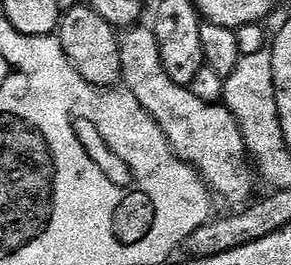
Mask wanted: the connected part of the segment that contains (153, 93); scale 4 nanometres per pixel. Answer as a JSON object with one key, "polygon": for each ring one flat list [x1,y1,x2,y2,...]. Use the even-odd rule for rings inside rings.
{"polygon":[[148,25,130,26,120,39,119,60,124,89,133,94,135,100,139,100,139,104,157,121,177,157,201,175,220,201,222,198,230,202,233,208,248,203,254,197,253,189,259,186,259,178,233,113,223,104,203,104,203,100,192,94,189,87,175,84,175,80,167,76,159,56,159,40]]}

